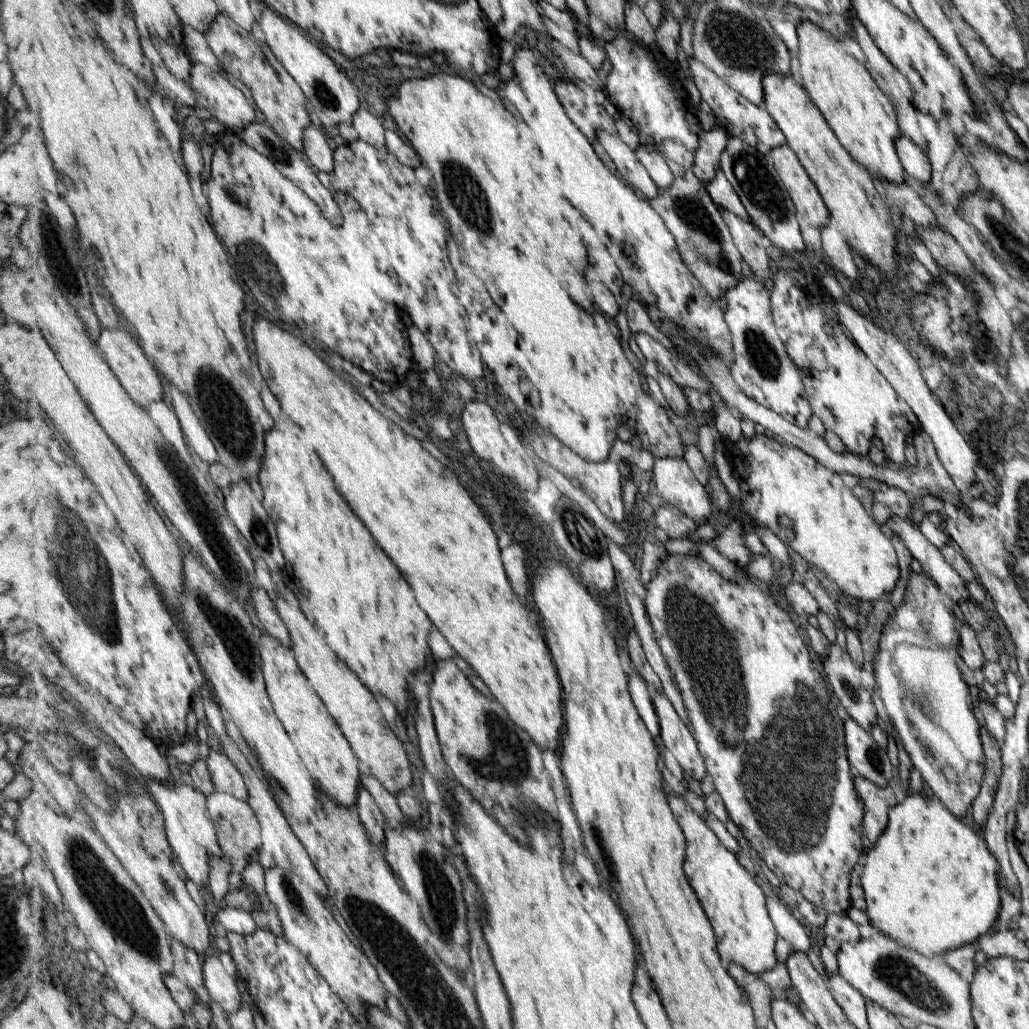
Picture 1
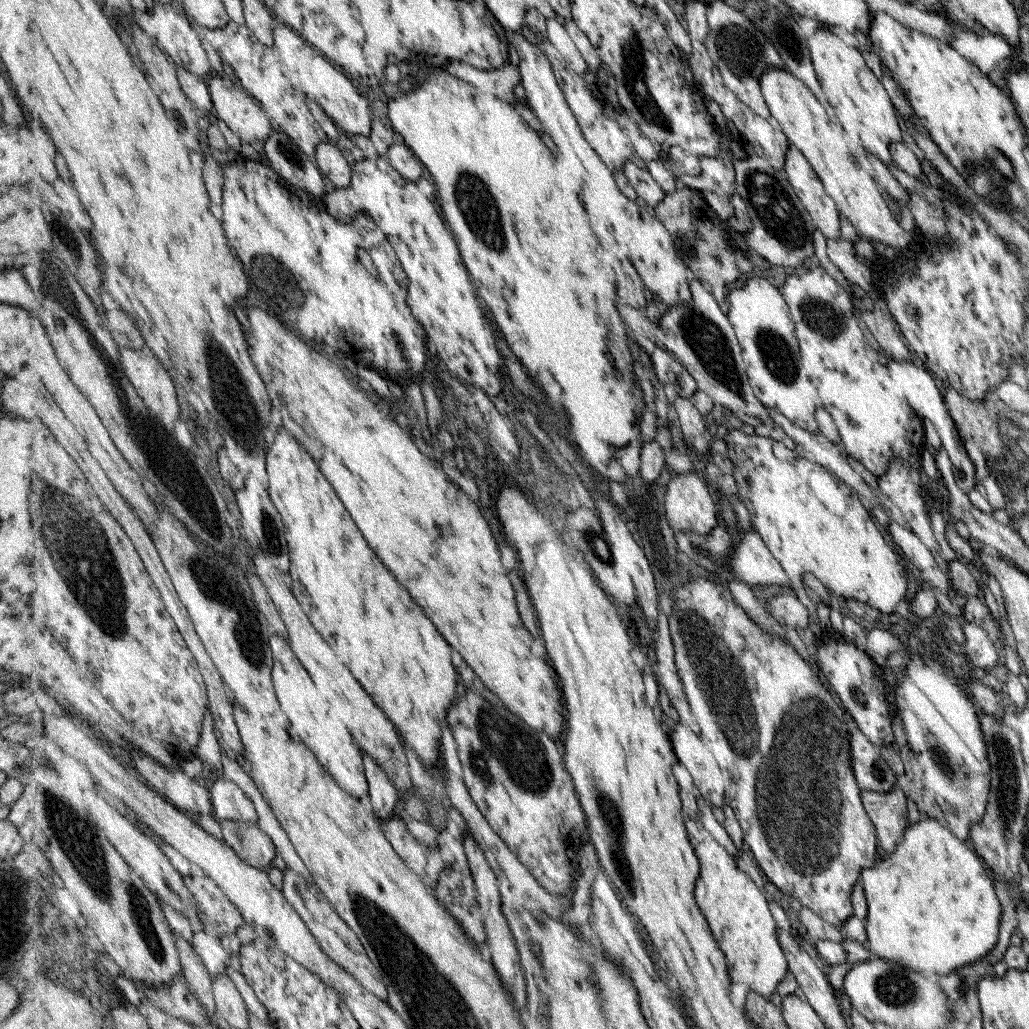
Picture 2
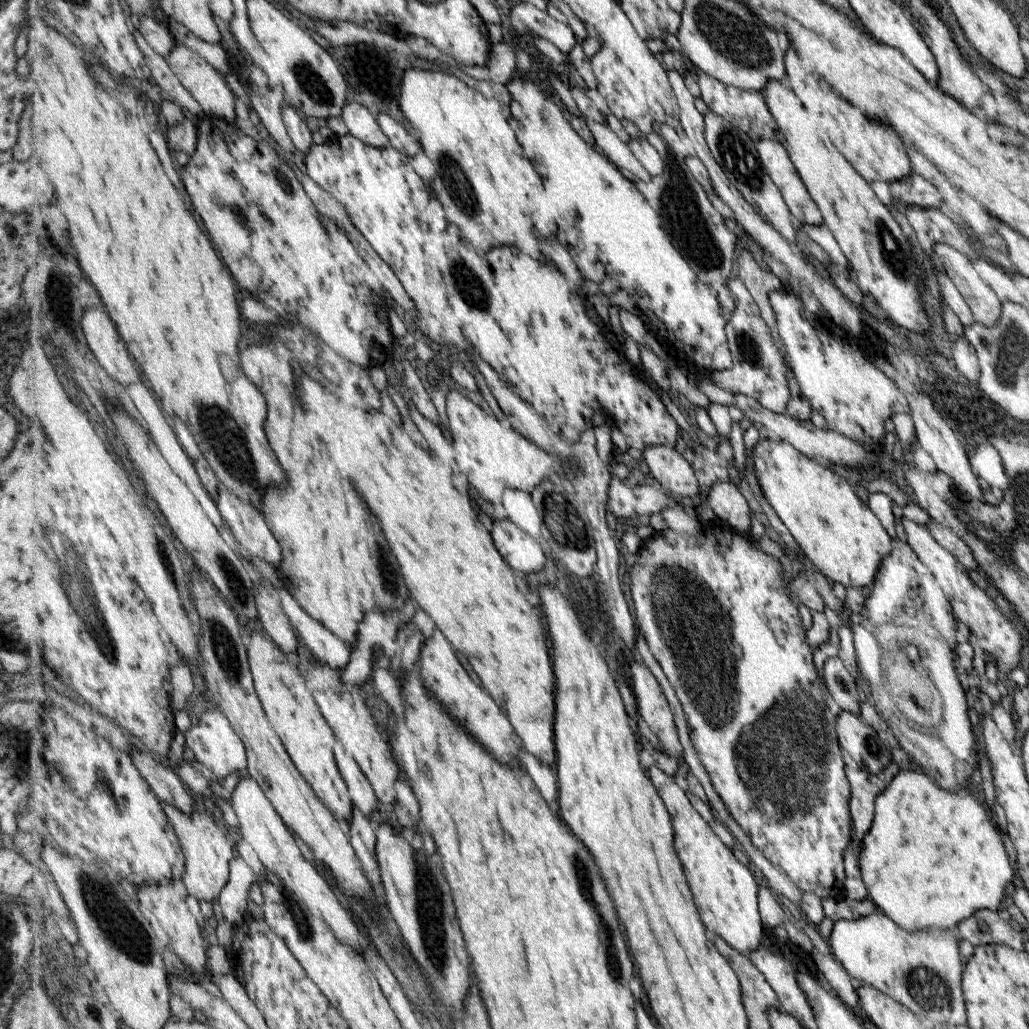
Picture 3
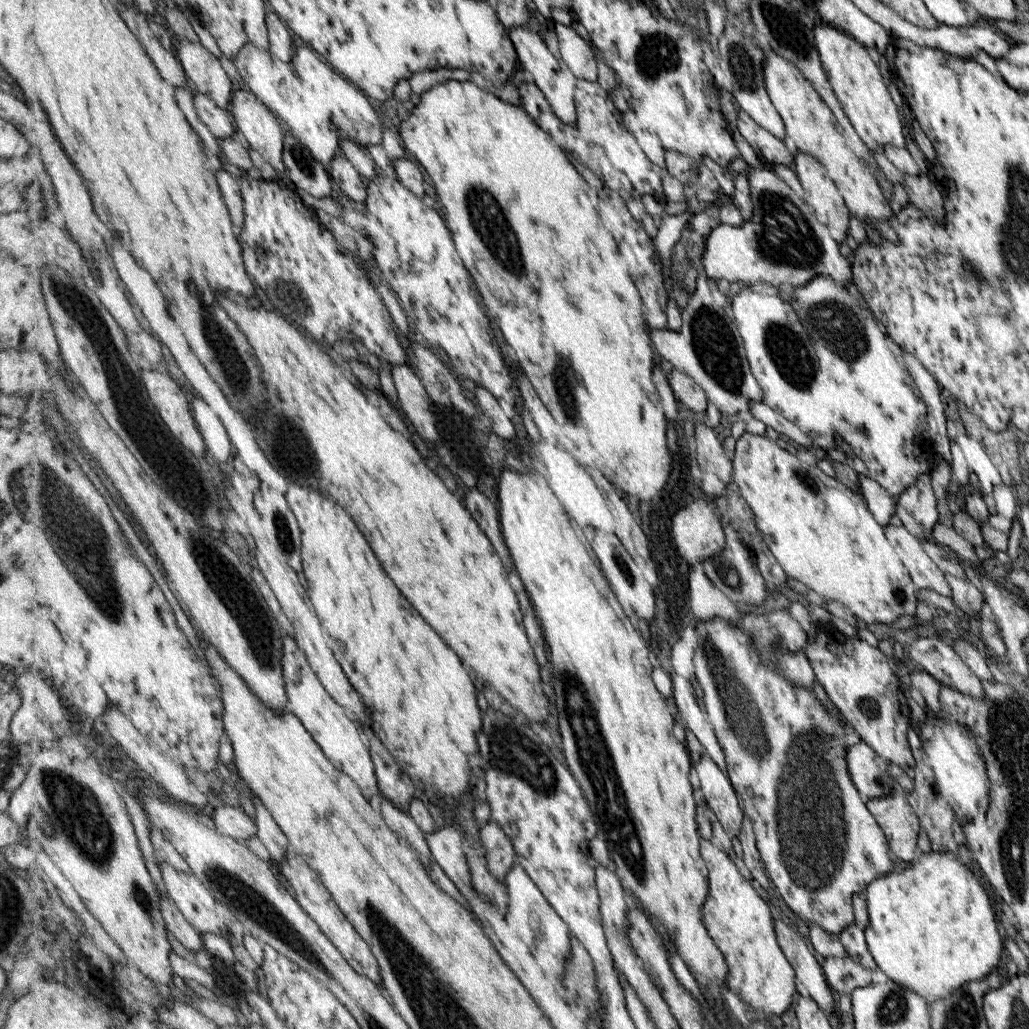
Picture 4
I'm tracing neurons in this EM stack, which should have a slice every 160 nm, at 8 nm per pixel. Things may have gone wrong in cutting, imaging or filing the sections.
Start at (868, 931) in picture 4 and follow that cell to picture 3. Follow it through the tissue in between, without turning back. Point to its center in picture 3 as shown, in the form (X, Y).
(934, 859)

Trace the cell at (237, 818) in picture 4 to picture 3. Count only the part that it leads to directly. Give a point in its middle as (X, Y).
(214, 741)

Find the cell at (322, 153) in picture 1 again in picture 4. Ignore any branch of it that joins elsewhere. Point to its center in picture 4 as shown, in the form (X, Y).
(343, 171)

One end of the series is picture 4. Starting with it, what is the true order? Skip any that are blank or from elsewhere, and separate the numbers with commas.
4, 2, 1, 3

